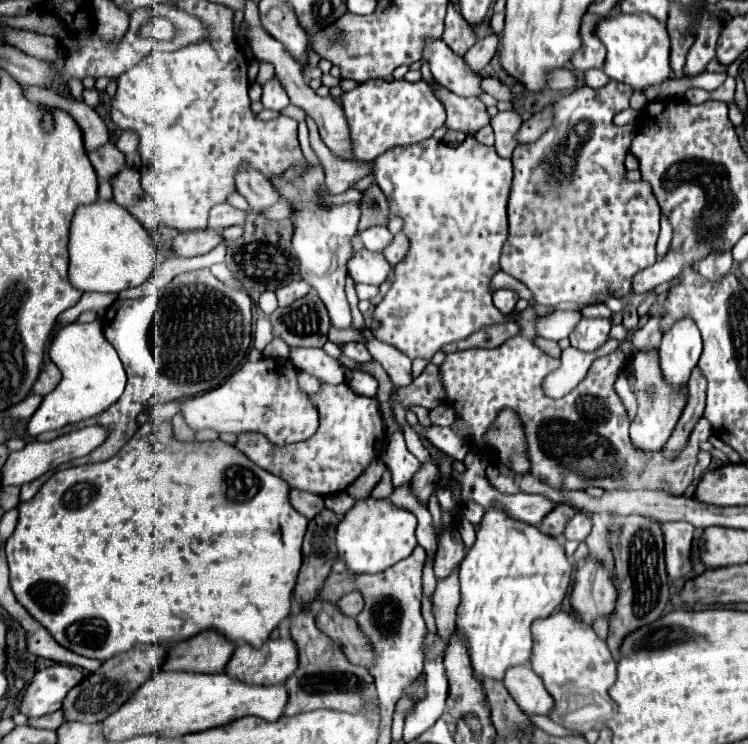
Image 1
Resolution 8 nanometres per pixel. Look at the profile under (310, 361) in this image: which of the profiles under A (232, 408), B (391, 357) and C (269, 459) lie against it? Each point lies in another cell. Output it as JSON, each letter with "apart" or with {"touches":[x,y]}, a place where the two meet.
{"A":{"touches":[293,364]},"B":"apart","C":{"touches":[332,385]}}

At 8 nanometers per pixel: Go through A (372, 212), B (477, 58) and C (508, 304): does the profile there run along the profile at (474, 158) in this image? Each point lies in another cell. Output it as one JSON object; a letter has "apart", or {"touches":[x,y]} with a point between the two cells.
{"A":{"touches":[385,197]},"B":"apart","C":{"touches":[497,308]}}

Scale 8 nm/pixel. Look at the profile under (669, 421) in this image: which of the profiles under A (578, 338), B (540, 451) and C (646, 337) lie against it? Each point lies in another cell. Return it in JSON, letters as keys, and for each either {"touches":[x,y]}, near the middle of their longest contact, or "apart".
{"A":"apart","B":{"touches":[628,415]},"C":{"touches":[646,351]}}

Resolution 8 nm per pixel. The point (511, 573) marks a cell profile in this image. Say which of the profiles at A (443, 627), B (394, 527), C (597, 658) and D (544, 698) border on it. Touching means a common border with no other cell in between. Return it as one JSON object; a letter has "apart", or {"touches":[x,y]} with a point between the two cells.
{"A":{"touches":[459,601]},"B":"apart","C":{"touches":[532,633]},"D":{"touches":[512,667]}}

